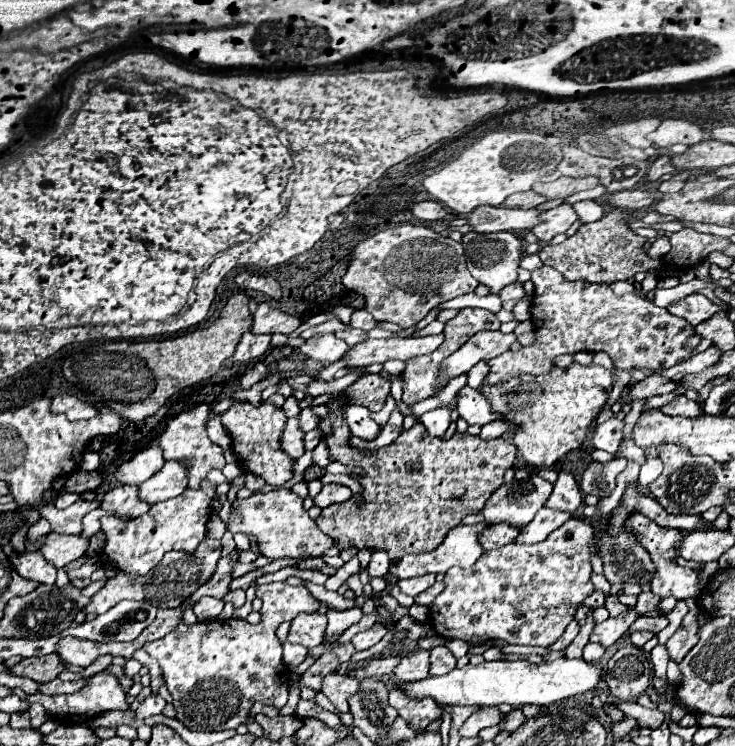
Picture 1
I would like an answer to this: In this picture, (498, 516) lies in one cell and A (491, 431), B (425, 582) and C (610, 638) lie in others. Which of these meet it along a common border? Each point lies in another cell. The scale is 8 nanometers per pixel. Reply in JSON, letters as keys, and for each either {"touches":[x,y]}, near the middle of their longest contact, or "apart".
{"A":"apart","B":"apart","C":"apart"}

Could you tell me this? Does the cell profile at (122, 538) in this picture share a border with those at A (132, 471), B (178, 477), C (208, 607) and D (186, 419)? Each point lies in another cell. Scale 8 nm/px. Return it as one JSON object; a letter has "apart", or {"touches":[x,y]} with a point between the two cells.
{"A":"apart","B":{"touches":[171,497]},"C":"apart","D":{"touches":[198,488]}}

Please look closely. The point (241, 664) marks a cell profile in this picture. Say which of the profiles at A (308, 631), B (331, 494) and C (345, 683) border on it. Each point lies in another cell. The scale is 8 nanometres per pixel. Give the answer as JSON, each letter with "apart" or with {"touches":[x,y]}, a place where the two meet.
{"A":{"touches":[303,612]},"B":"apart","C":"apart"}

